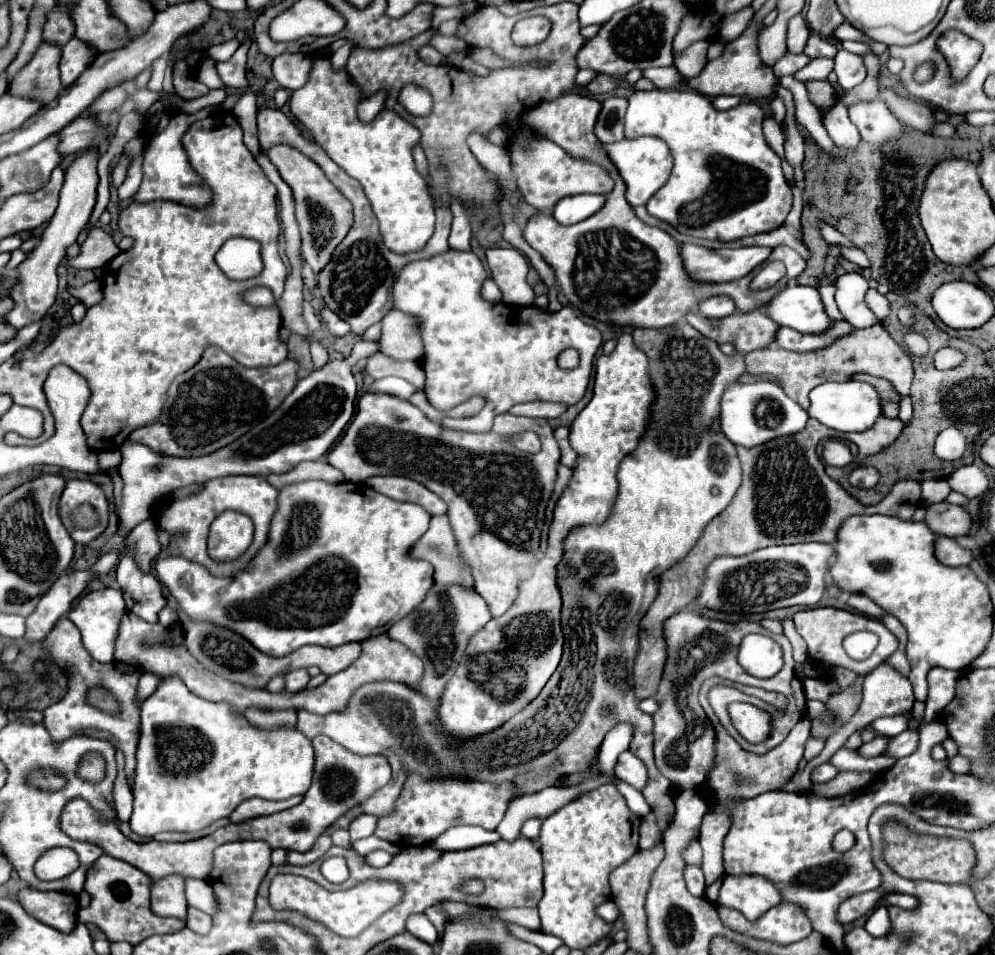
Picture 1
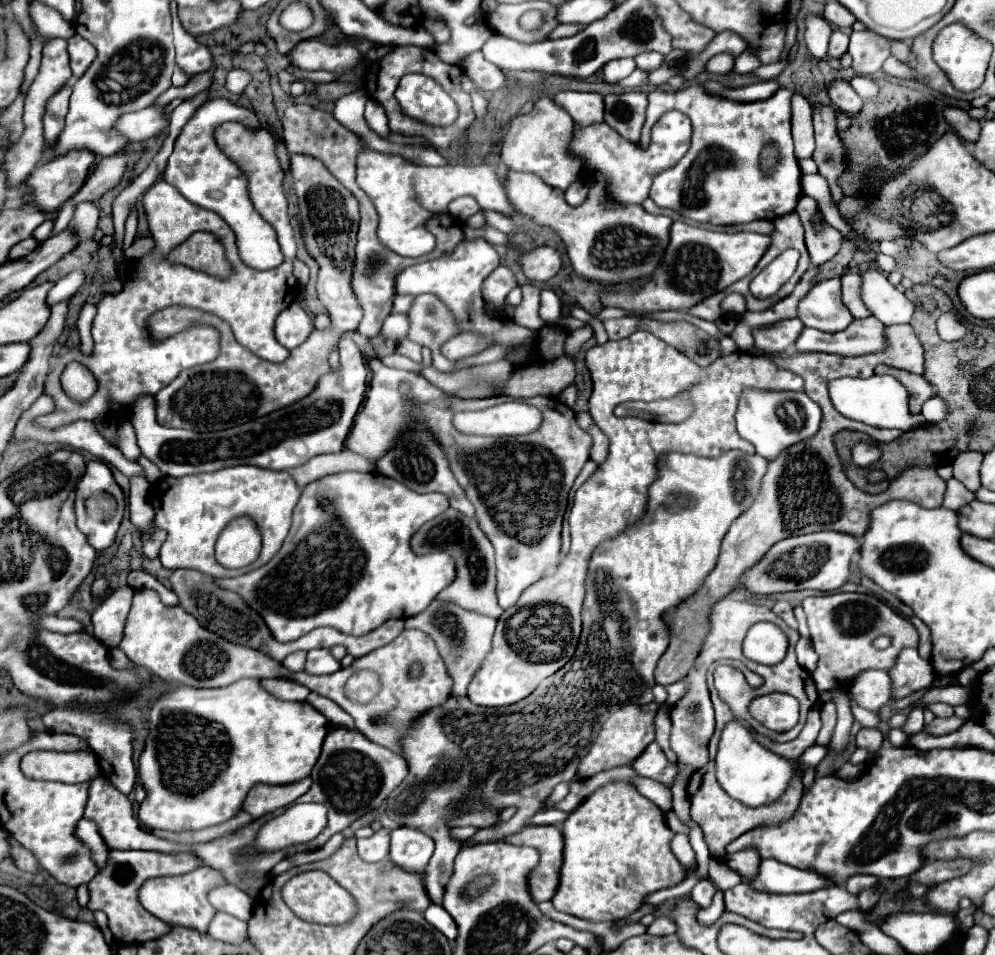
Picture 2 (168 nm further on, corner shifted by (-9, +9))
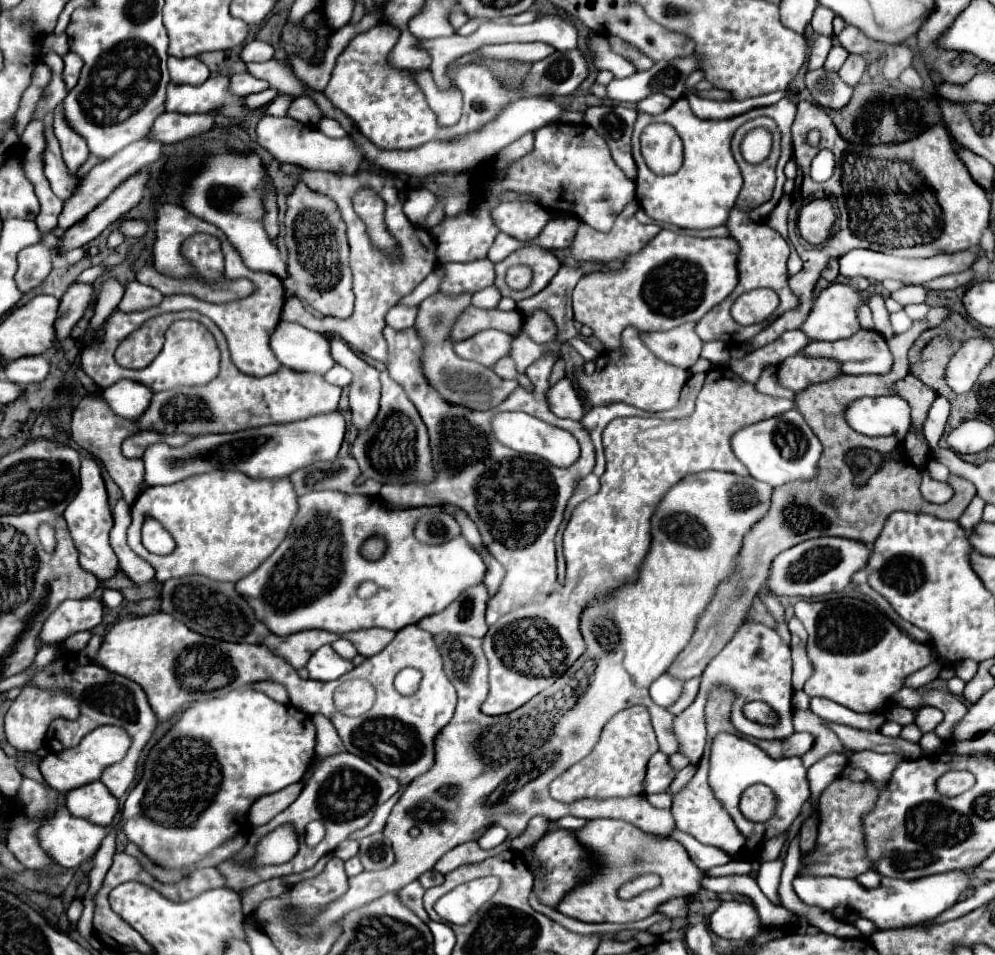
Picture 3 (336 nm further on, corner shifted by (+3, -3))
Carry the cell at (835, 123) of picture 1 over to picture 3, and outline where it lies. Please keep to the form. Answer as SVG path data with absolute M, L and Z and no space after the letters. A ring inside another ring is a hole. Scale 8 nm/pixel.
M822 68L806 72L806 88L820 106L830 110L842 110L852 98L852 88L844 84L836 72Z

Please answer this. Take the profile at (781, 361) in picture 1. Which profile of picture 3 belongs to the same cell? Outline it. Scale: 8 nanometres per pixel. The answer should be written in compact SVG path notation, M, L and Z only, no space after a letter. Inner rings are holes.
M930 308L926 320L914 320L912 328L904 334L896 334L888 338L890 352L894 356L892 370L888 374L864 374L864 376L844 376L832 378L828 382L810 384L808 388L796 392L796 408L812 428L812 432L820 438L824 450L820 456L820 470L812 482L786 482L784 486L776 486L772 490L772 506L768 508L768 514L748 530L748 536L744 536L740 554L736 556L736 570L720 582L716 588L716 594L712 596L712 602L708 604L708 610L700 616L700 622L696 624L696 630L688 642L688 646L678 654L676 662L666 670L666 674L686 682L690 678L696 678L702 674L706 664L726 646L726 642L732 638L736 628L744 622L744 616L752 604L752 598L758 594L762 584L768 578L770 562L776 554L780 554L786 548L792 548L804 540L818 538L818 536L840 536L858 540L864 544L872 544L880 530L884 520L894 510L908 510L908 512L922 512L932 514L936 518L944 520L958 520L960 514L966 510L966 506L972 502L976 488L972 482L950 474L948 484L954 490L954 496L946 504L930 504L920 494L922 472L918 466L908 462L886 462L884 468L880 468L864 488L852 486L852 470L846 462L846 452L856 449L872 449L880 454L890 454L894 448L898 448L898 440L892 436L886 438L868 438L858 432L854 432L846 420L844 420L844 408L848 402L862 398L862 396L886 396L894 394L892 384L902 380L908 374L908 350L914 344L914 340L928 328L938 326L946 316L950 314L948 308Z

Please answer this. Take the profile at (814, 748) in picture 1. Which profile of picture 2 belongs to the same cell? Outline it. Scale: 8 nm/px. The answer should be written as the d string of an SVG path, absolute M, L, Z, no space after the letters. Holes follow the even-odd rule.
M732 720L724 726L720 742L718 742L716 778L718 778L718 784L734 800L738 800L750 808L766 806L766 804L772 804L774 800L778 800L786 792L786 788L794 776L804 776L804 770L816 768L824 756L826 756L826 748L814 744L794 762L786 760L782 756L772 754L768 748L764 748L760 742L756 742L752 732L746 726L742 726L738 720Z

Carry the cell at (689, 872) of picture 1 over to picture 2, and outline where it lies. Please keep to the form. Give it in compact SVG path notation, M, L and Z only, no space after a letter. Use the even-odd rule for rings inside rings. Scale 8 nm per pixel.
M708 878L700 880L700 882L692 888L690 896L692 896L692 900L694 900L700 908L710 908L712 896L714 896L714 886L712 886L712 882L710 882Z

